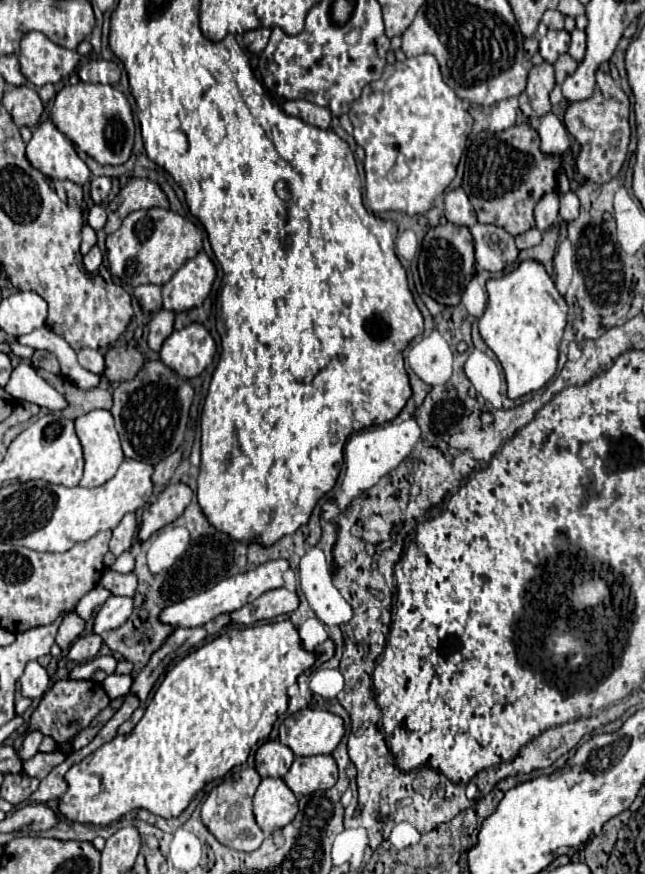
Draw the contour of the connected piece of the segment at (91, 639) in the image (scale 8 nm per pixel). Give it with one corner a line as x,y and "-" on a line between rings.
88,634
88,636
80,636
74,640
74,644
70,646
68,658
74,662
86,662
90,658
94,658
98,654
102,646
102,638
96,634

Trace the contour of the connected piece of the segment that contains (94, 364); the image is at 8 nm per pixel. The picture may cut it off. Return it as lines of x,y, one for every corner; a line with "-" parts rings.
82,348
78,350
78,362
82,368
94,372
94,374
102,374
104,372
104,356
98,350
92,348

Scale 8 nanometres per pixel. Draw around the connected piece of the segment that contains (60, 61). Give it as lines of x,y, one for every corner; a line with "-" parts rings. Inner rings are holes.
28,32
20,44
20,68
30,84
36,88
44,84
58,84
78,66
78,52
62,48
48,40
42,32

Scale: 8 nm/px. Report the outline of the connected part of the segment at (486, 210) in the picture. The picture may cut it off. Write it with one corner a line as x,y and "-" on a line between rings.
516,124
504,132
480,132
466,150
466,170
462,188
468,194
480,224
494,224
504,228
508,234
516,236
530,228
534,228
534,204
546,194
556,190
556,170
560,166
560,158
556,156
544,156
540,152
540,140
538,132
532,124

